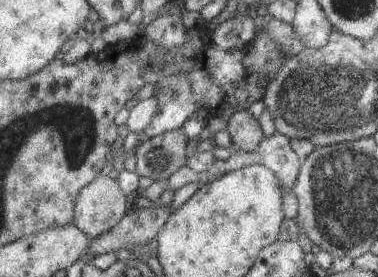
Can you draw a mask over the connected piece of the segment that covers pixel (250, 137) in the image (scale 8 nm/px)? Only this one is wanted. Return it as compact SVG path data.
M248 110L234 112L228 121L228 133L232 138L234 149L246 152L256 151L264 139L260 123Z

